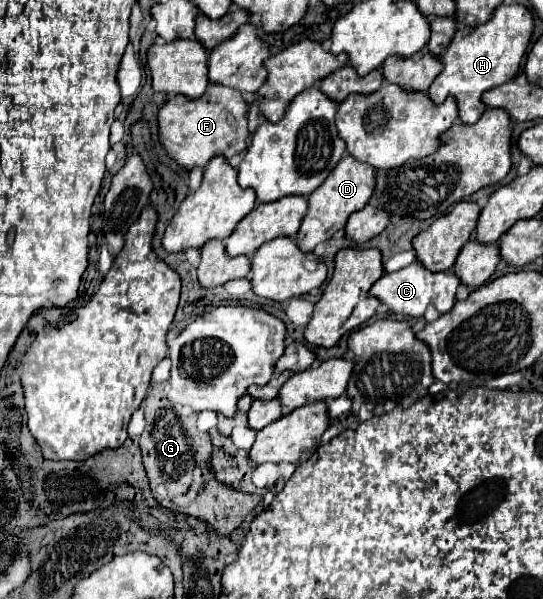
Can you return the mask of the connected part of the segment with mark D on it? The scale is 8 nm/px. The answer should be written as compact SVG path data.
M351 155L343 157L343 161L337 163L333 173L329 173L329 177L325 179L325 185L321 185L321 189L317 189L317 193L311 193L307 197L309 209L307 209L307 213L301 221L301 229L295 237L297 247L303 253L311 253L319 243L331 239L331 235L335 231L345 227L351 213L355 213L367 205L369 197L373 195L373 189L375 189L375 169L371 165L361 165L361 161L357 161Z

